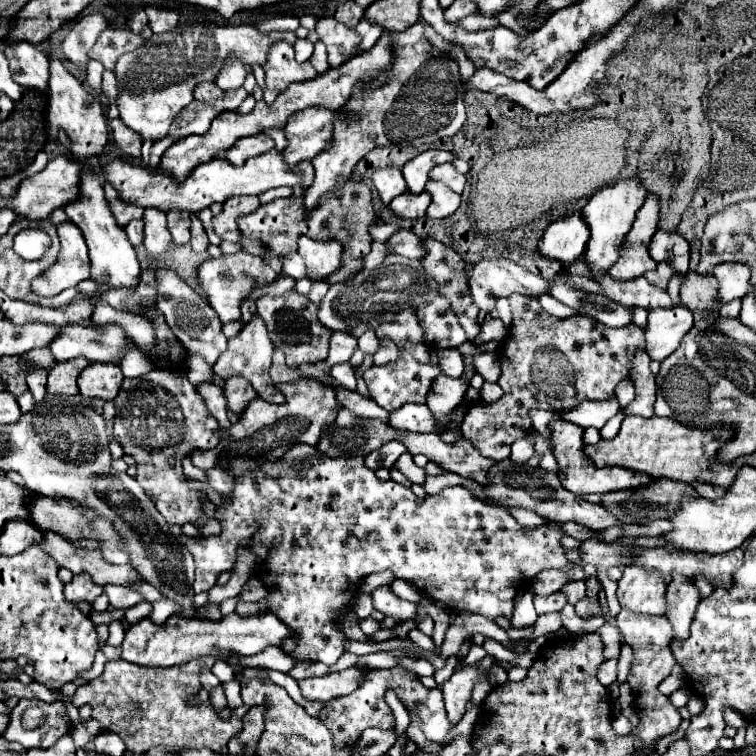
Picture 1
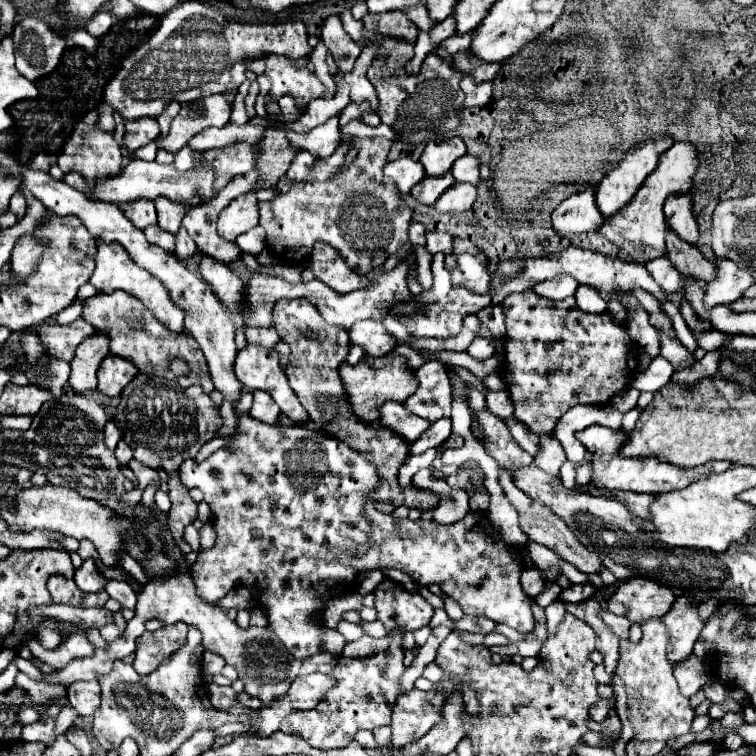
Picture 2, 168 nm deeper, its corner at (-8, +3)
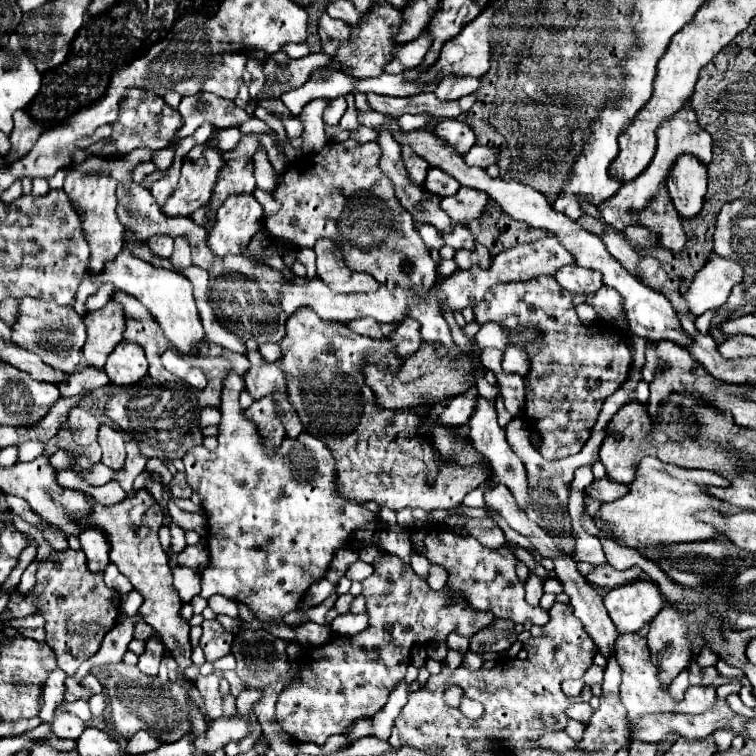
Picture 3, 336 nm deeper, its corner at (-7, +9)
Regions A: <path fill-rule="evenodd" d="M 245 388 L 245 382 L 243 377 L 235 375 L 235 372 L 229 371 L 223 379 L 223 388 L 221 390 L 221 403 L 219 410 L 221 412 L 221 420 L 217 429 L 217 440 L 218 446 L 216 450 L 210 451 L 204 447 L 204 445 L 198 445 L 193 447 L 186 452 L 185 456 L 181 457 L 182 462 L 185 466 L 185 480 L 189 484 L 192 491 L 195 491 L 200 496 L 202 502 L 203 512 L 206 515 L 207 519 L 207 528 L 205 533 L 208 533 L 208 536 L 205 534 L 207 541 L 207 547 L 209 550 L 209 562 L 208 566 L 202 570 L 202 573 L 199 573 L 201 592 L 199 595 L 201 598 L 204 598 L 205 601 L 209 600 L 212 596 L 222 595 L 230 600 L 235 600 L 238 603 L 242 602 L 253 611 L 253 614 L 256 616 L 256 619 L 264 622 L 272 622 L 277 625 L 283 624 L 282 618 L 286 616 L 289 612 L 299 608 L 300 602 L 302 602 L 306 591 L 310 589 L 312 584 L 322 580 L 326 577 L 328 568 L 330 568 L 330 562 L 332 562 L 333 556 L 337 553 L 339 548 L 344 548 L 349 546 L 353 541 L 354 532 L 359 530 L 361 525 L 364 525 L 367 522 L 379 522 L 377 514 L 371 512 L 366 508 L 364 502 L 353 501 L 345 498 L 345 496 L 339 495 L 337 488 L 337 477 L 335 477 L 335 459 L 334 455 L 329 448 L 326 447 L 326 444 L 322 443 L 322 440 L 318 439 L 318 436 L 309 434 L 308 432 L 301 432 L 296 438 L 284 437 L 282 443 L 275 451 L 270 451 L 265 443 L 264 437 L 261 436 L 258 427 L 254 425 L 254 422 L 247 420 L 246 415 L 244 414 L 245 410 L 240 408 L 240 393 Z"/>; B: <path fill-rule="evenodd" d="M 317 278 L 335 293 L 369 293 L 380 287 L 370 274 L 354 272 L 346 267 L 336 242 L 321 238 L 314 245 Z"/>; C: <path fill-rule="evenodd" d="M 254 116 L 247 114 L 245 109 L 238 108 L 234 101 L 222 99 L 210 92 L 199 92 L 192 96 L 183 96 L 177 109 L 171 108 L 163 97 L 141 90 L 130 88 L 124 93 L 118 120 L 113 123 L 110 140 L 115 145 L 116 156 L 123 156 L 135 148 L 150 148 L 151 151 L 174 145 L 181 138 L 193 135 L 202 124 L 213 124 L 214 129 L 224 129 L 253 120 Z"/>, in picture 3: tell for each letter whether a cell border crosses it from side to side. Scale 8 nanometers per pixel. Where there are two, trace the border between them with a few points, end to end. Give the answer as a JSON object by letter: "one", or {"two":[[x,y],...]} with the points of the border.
{"A":"one","B":"one","C":{"two":[[177,109],[180,114],[181,125],[174,132],[170,141],[171,144]]}}

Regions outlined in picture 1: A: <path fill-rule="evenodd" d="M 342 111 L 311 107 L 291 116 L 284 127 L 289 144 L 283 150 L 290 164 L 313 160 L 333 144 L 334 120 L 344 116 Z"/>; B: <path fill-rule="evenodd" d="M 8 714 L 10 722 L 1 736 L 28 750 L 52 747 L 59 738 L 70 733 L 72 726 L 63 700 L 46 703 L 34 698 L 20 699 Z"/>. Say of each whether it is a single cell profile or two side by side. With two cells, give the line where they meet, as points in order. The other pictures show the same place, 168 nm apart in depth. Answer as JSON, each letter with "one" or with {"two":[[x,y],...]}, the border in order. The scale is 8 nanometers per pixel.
{"A":"one","B":"one"}

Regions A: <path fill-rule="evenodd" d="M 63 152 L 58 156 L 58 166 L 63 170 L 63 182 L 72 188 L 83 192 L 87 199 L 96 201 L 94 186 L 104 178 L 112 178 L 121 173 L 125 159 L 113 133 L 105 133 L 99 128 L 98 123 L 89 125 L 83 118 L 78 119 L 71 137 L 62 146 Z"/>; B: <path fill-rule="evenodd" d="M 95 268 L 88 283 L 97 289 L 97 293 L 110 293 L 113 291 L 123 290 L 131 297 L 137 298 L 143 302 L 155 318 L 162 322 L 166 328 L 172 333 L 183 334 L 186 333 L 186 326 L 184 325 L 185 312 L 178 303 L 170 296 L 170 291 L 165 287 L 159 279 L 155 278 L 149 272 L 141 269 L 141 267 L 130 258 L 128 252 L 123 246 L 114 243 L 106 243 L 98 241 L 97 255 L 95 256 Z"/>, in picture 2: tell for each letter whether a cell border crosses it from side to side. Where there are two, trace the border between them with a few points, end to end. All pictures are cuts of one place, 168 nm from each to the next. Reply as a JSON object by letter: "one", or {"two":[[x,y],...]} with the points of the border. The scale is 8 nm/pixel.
{"A":{"two":[[64,174],[71,170],[75,171],[86,182],[85,193]]},"B":"one"}

